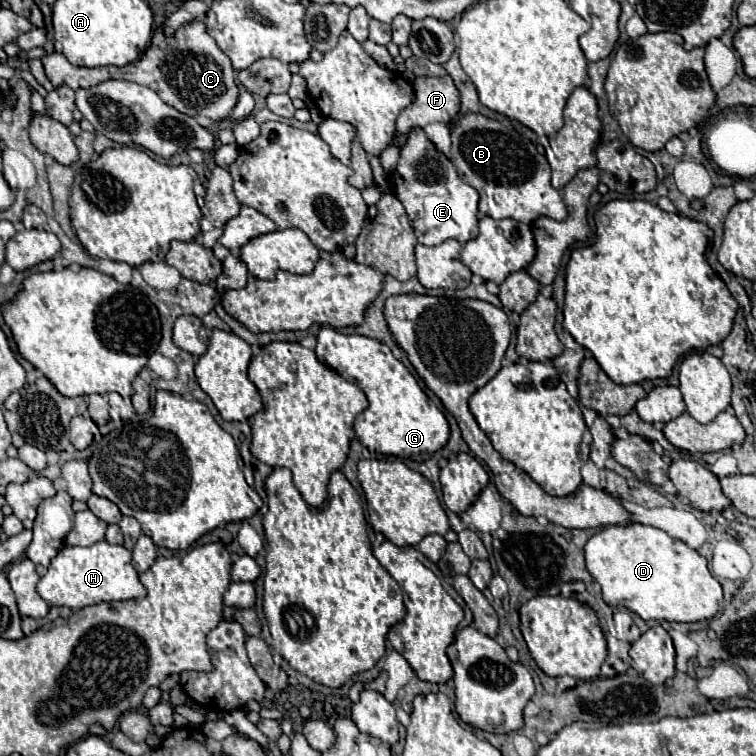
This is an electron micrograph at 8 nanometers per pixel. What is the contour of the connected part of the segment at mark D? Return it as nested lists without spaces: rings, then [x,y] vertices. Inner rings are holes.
[[[608,525],[588,539],[584,559],[610,607],[626,607],[644,621],[704,621],[718,613],[722,585],[708,571],[706,557],[666,531],[642,525]]]

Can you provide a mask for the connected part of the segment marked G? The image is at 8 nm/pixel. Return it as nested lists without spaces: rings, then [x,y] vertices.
[[[322,327],[314,351],[322,363],[366,393],[370,405],[354,419],[356,437],[364,447],[382,455],[426,461],[446,445],[450,425],[444,413],[422,391],[416,377],[392,355],[388,345],[364,335],[344,335],[332,327]]]

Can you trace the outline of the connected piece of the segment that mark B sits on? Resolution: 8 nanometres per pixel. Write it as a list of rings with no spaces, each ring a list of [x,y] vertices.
[[[468,113],[452,125],[452,163],[462,181],[472,185],[480,193],[480,213],[492,219],[516,219],[522,223],[534,223],[538,217],[550,217],[554,221],[566,219],[566,205],[562,203],[560,193],[550,185],[550,165],[546,157],[536,149],[532,141],[518,135],[516,131],[506,129],[502,123],[488,119],[484,115]]]

